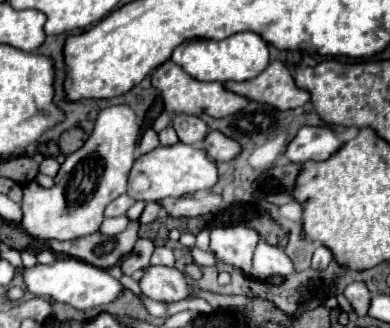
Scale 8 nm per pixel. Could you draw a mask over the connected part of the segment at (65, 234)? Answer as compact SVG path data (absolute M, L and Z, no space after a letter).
M114 105L102 109L96 127L88 141L66 157L56 175L52 189L40 187L36 181L24 187L22 211L24 219L20 227L36 239L76 239L98 231L104 221L104 209L118 195L126 193L128 171L136 161L136 141L140 129L136 125L136 113L128 105Z

